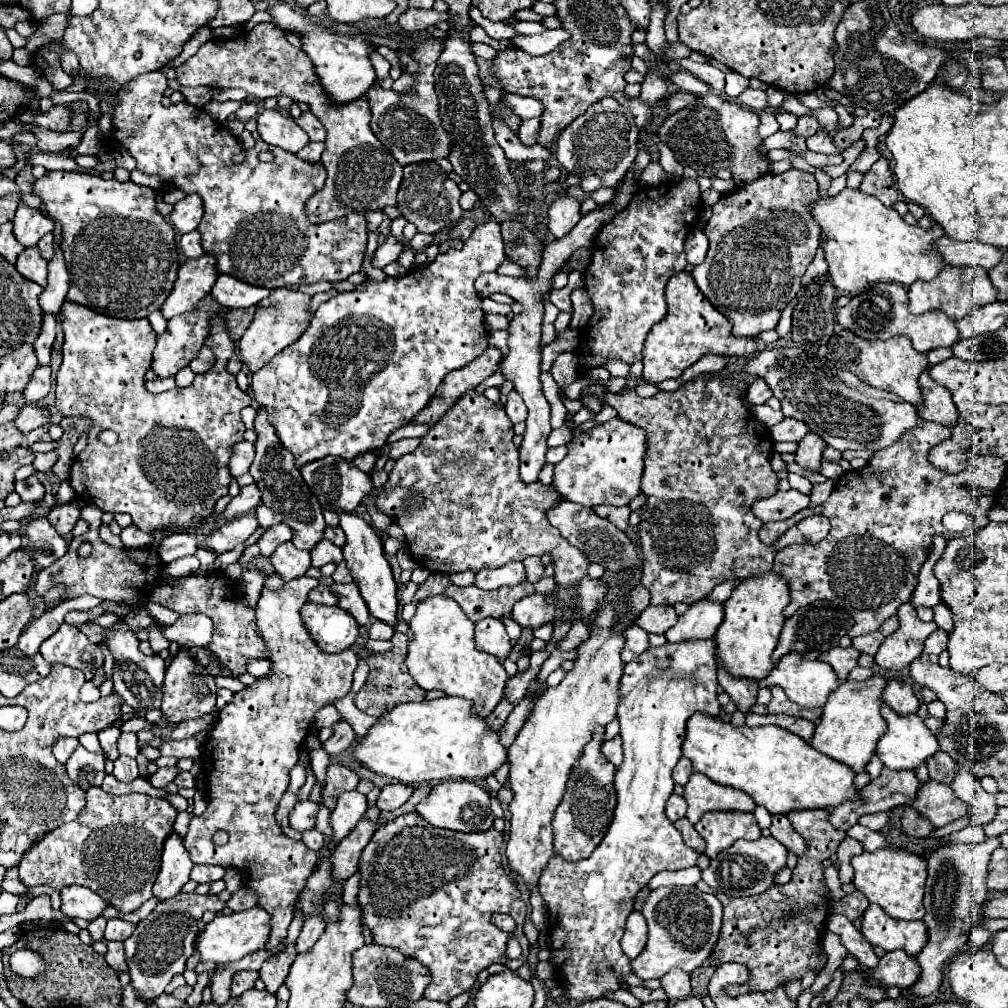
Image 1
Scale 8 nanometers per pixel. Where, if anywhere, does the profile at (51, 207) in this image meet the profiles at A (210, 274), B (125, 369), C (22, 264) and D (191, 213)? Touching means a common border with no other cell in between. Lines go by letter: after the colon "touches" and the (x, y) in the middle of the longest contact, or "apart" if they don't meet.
A: touches (173, 287)
B: touches (103, 313)
C: apart
D: touches (172, 226)

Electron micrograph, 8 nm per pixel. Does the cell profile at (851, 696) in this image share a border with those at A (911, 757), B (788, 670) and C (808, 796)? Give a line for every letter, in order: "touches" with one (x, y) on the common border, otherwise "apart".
A: touches (886, 728)
B: touches (830, 693)
C: touches (831, 757)

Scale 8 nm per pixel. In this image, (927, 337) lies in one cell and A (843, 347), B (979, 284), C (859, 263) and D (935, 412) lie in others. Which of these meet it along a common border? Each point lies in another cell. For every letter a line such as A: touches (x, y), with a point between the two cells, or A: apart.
A: touches (883, 339)
B: touches (928, 311)
C: touches (876, 283)
D: apart

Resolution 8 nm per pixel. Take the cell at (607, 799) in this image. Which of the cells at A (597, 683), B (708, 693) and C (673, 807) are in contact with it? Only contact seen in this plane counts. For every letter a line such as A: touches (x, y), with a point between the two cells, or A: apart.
A: touches (565, 787)
B: touches (607, 828)
C: apart

